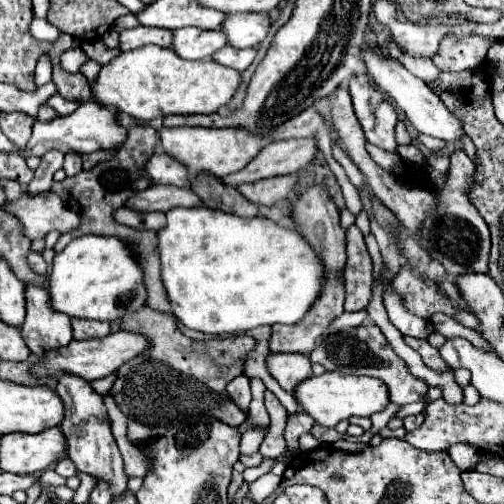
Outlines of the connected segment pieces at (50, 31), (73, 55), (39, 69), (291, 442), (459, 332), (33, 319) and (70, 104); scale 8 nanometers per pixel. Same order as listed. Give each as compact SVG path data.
M34 17L30 25L30 33L35 38L40 40L46 40L49 42L54 42L61 34L61 32L45 19L38 19Z
M68 49L68 51L64 51L62 57L60 57L62 67L64 67L66 71L70 71L70 73L80 71L80 67L84 65L84 61L90 61L90 57L88 57L82 49Z
M40 57L38 59L38 65L36 65L36 75L34 75L34 81L36 85L44 85L52 79L52 63L48 57Z
M296 413L288 419L288 425L286 425L286 441L288 441L288 447L292 447L296 453L298 453L298 437L308 433L310 429L314 427L314 419L306 413Z
M436 313L432 325L434 325L434 329L436 329L440 335L444 335L446 339L450 339L450 337L464 337L464 339L468 339L470 343L474 343L476 347L480 347L480 349L484 349L484 351L496 353L496 351L490 347L490 343L484 343L484 341L480 339L480 333L476 333L476 331L472 331L472 329L466 329L464 325L460 325L458 321L454 321L454 319L446 317L446 315Z
M30 283L26 289L26 319L20 329L36 357L44 355L44 351L52 351L52 347L66 347L72 341L68 315L52 311L52 307L48 307L48 291Z
M60 94L52 96L46 101L46 104L51 106L61 116L73 113L79 106L77 101L63 99Z

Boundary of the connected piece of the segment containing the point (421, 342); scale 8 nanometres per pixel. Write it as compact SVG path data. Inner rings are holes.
M404 337L404 341L406 341L412 349L416 349L416 351L422 355L422 359L424 359L424 363L426 363L428 367L438 369L438 371L444 371L444 369L446 369L446 363L444 363L444 359L440 357L438 349L436 349L436 347L432 347L426 339L412 339L412 337Z

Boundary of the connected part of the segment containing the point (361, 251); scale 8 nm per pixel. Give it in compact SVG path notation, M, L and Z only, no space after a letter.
M356 225L346 233L348 259L346 259L346 303L344 311L362 311L372 297L372 261L366 251L364 237Z

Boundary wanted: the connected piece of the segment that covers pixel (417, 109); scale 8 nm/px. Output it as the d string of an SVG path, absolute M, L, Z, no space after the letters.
M368 49L364 51L364 61L368 65L368 75L376 81L376 85L380 89L384 89L396 101L396 105L406 113L406 117L410 119L410 123L416 127L418 133L438 137L438 139L454 143L458 147L462 145L462 137L466 135L462 121L452 111L448 111L448 107L444 107L442 99L438 95L434 95L422 79L418 79L410 71L406 71L404 65L400 65L396 59L380 59L378 55L368 53Z

